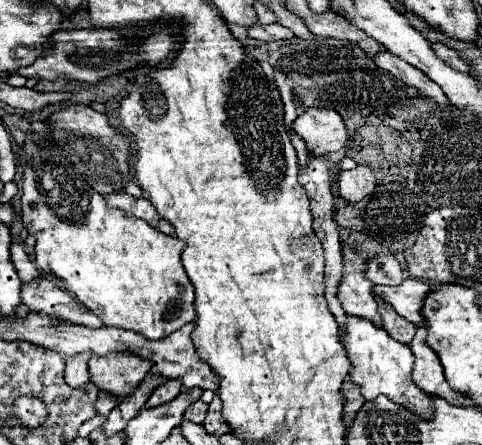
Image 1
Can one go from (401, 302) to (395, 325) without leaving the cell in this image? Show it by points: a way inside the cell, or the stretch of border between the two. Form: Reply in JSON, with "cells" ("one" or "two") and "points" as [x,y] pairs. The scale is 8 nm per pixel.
{"cells":"two","points":[[377,298],[384,299],[385,303],[388,303],[393,308],[393,311],[396,311],[402,318],[412,322],[417,327]]}

